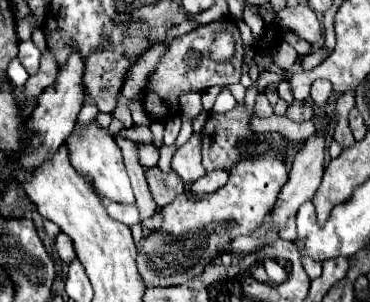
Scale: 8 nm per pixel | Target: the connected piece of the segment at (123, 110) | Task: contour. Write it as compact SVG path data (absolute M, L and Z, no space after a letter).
M123 98L119 100L117 108L113 110L113 116L117 120L121 120L125 124L125 128L131 128L133 126L133 120L131 120L131 110L129 110L129 98Z

